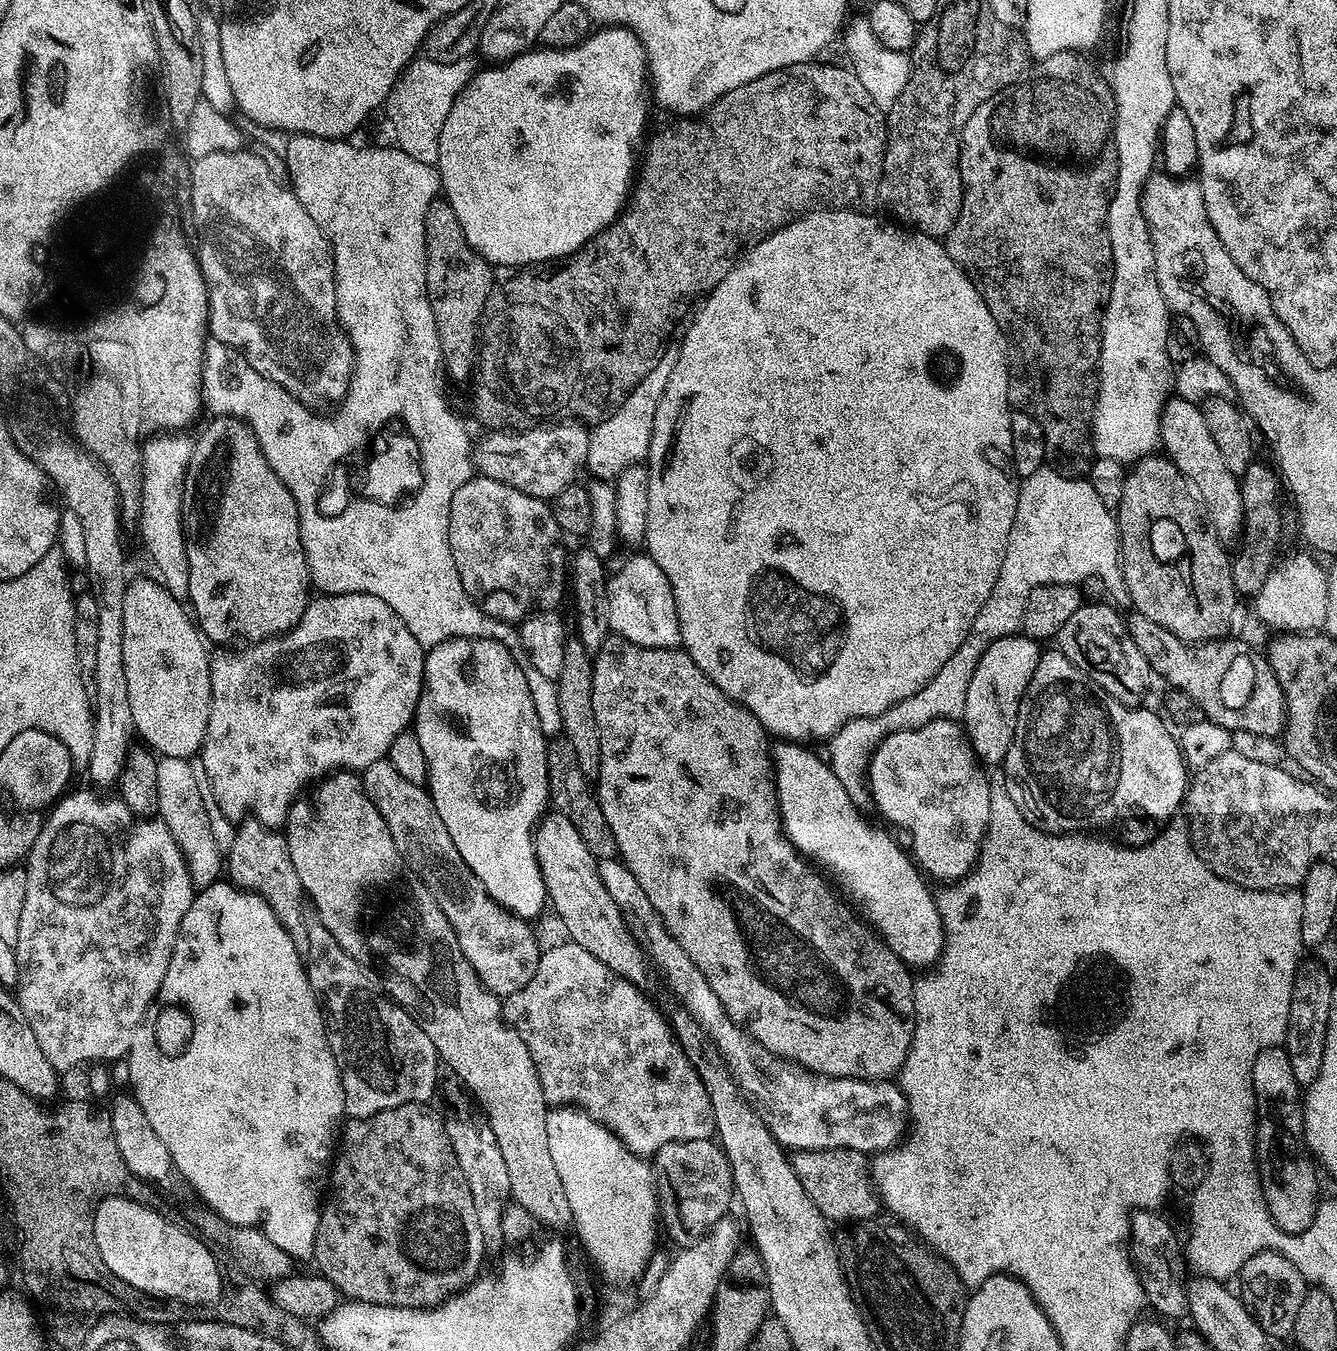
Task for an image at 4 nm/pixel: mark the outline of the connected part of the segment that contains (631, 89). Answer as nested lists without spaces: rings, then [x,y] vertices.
[[[619,26],[601,27],[593,31],[583,44],[574,48],[540,46],[499,66],[488,66],[485,72],[480,70],[473,75],[472,80],[460,91],[459,98],[442,126],[438,167],[443,199],[447,200],[454,214],[458,214],[458,223],[462,225],[462,234],[466,234],[466,242],[470,242],[472,249],[483,260],[493,266],[539,266],[545,262],[556,262],[571,256],[620,215],[634,184],[632,147],[639,142],[644,132],[644,84],[646,88],[649,76],[644,41],[633,29]]]

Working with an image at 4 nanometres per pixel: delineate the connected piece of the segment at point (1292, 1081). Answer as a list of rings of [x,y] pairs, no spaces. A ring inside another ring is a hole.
[[[1267,1048],[1254,1058],[1252,1085],[1256,1095],[1254,1151],[1264,1201],[1275,1224],[1283,1232],[1298,1236],[1314,1222],[1320,1184],[1316,1181],[1317,1165],[1304,1142],[1302,1085],[1294,1078],[1294,1066],[1290,1066],[1287,1048]]]

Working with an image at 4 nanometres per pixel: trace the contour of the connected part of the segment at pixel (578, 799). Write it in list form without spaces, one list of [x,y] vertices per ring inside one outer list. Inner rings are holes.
[[[563,734],[547,741],[548,753],[546,766],[548,767],[548,790],[550,804],[555,811],[561,812],[570,822],[574,822],[574,830],[578,830],[582,842],[586,842],[586,850],[601,861],[613,859],[617,855],[616,839],[608,829],[606,818],[602,814],[600,801],[590,787],[590,781],[582,774],[582,766],[578,766],[578,754],[574,754],[574,742]]]

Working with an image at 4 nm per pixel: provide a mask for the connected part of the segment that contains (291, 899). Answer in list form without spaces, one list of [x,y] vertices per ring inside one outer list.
[[[248,818],[237,827],[236,837],[226,853],[226,872],[230,875],[231,883],[237,888],[242,888],[267,902],[270,910],[278,918],[278,922],[290,934],[294,946],[301,954],[307,953],[310,938],[306,934],[306,893],[298,873],[290,858],[288,838],[283,831],[267,828],[262,822]]]

